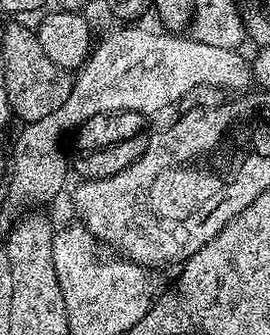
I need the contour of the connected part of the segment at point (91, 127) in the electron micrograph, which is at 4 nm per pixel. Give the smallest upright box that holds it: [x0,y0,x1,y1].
[70,111,150,180]

